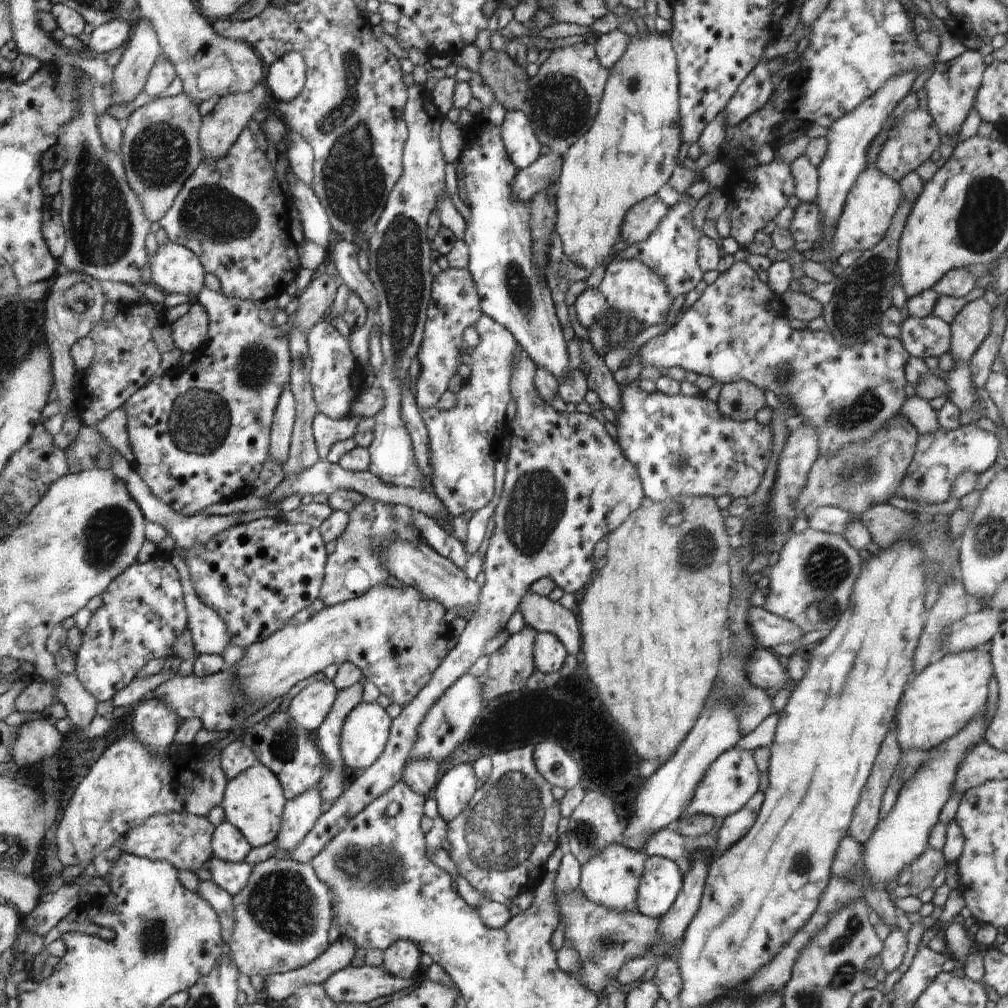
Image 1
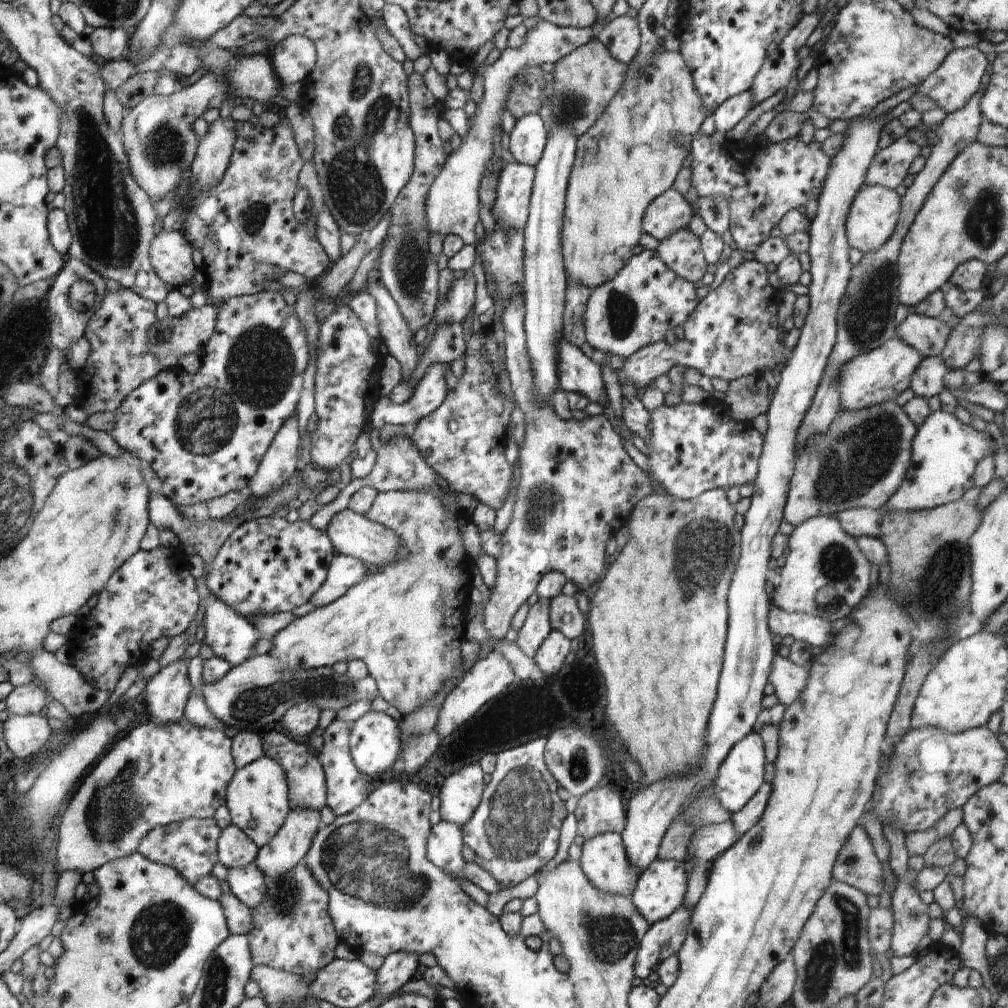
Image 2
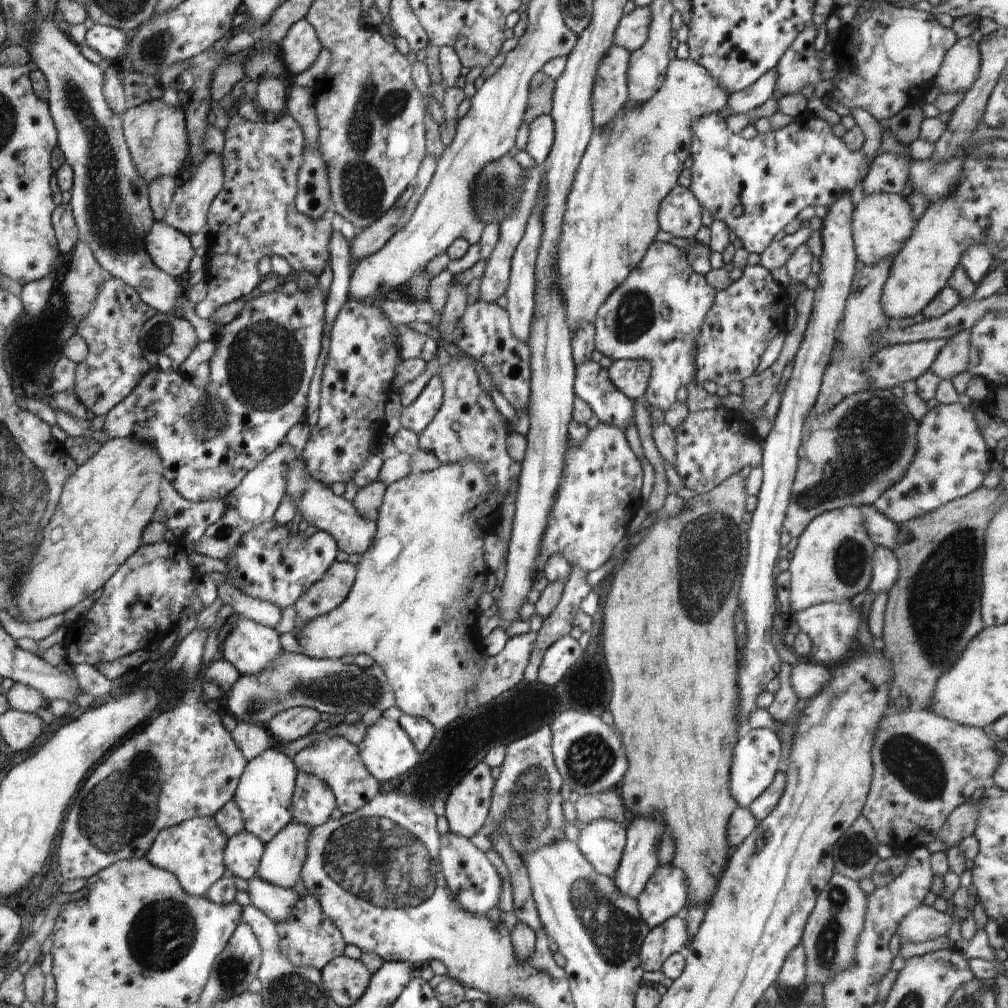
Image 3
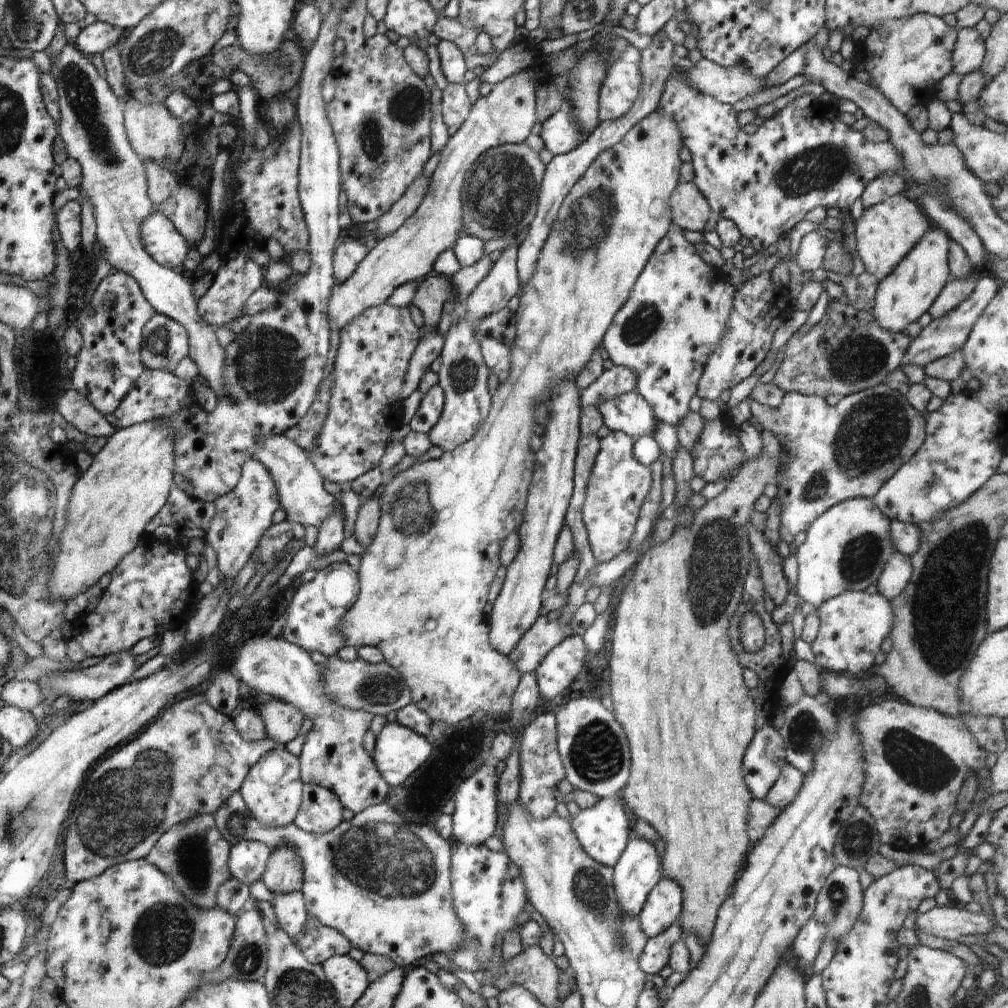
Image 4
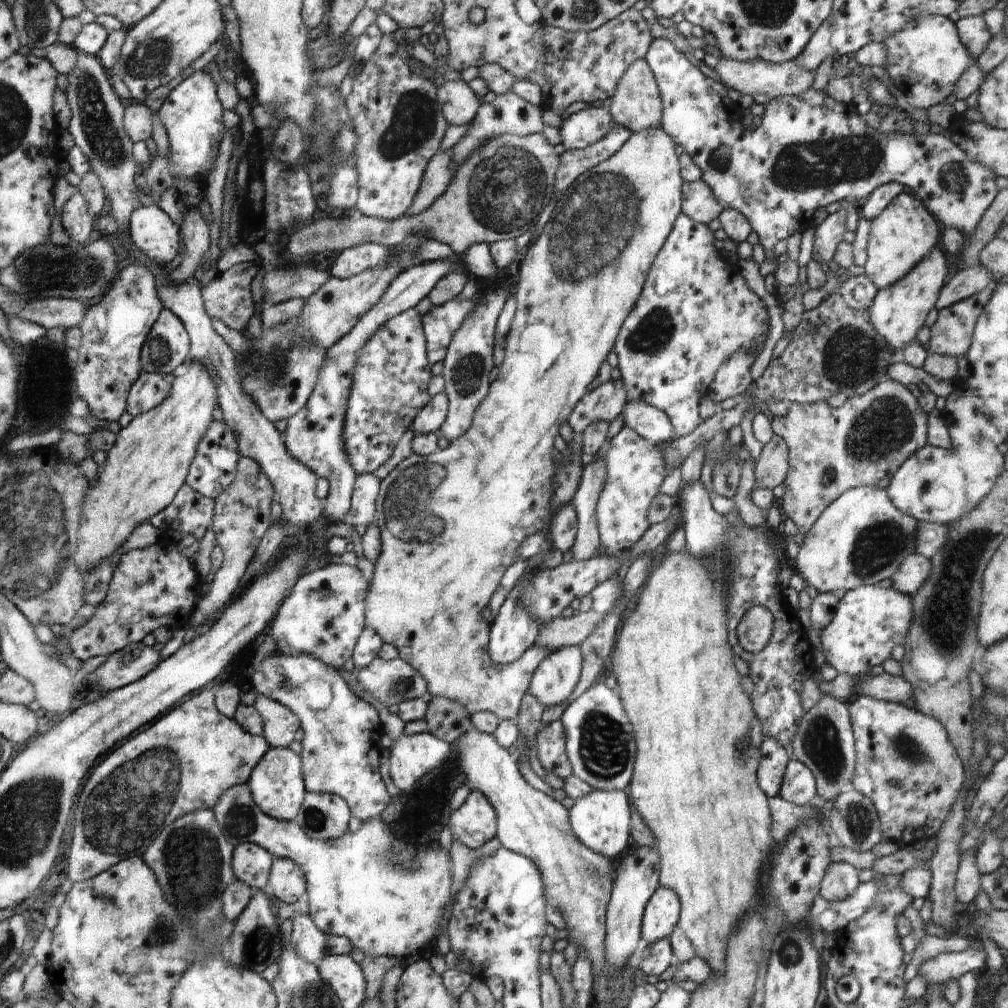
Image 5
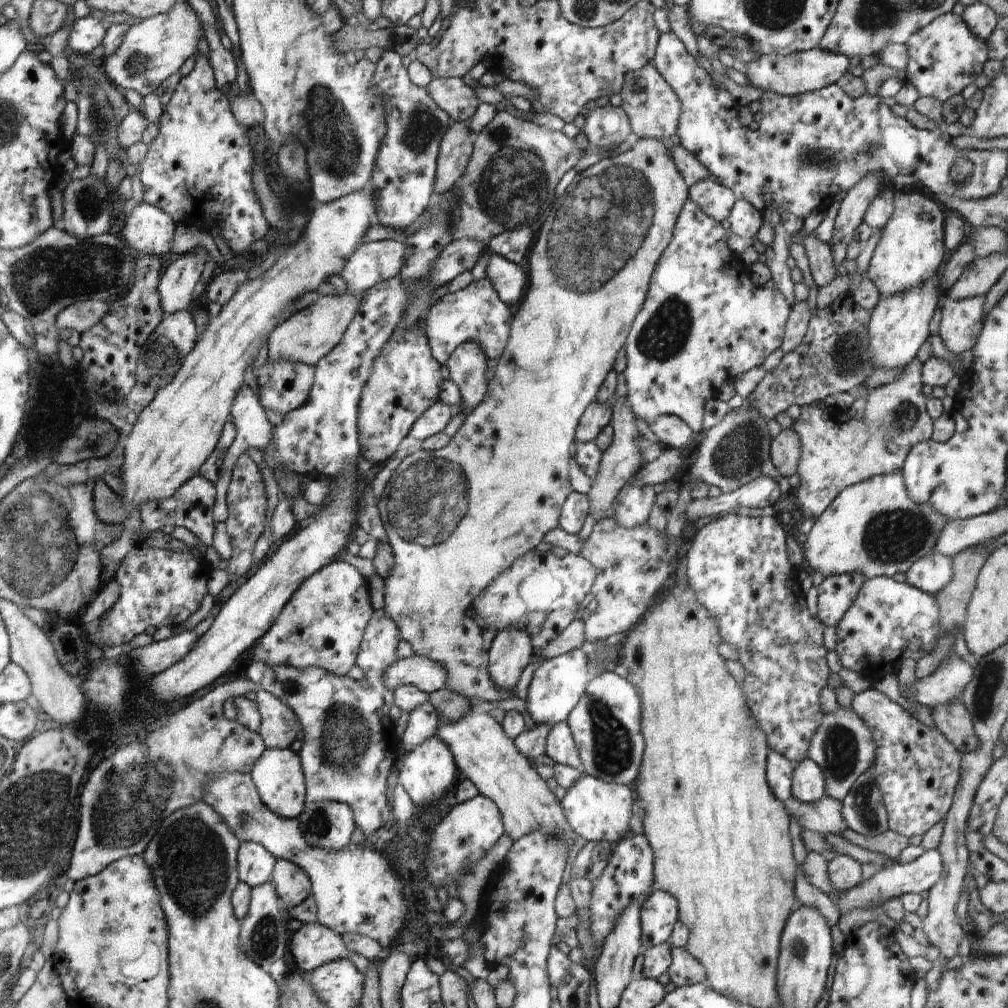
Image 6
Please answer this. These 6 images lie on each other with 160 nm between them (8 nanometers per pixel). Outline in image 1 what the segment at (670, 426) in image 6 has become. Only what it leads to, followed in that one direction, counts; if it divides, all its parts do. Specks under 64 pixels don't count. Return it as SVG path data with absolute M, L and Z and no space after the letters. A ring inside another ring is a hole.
M487 116L481 121L476 118L469 125L461 128L462 133L464 132L464 146L460 153L459 164L464 169L463 181L466 189L466 198L463 201L470 207L463 241L469 250L467 269L475 277L475 283L479 285L484 314L498 324L504 325L537 366L543 366L559 379L572 370L573 364L568 359L567 342L562 335L550 289L533 259L533 238L529 227L530 205L528 201L517 199L513 195L513 180L518 170L509 159L506 145L501 137L501 127L491 123Z

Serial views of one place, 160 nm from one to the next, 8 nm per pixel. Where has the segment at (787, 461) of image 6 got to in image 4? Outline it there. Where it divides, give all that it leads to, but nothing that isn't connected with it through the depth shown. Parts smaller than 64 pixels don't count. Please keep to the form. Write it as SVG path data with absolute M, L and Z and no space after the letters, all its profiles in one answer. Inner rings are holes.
M763 430L762 452L757 460L748 460L737 470L728 480L728 484L719 495L707 500L704 506L693 512L691 523L678 525L672 532L669 539L661 543L649 543L648 549L640 554L634 574L630 578L628 585L619 599L615 600L612 619L614 622L614 632L612 632L612 658L610 658L610 684L612 684L612 700L614 700L614 714L616 720L622 724L630 752L632 752L632 768L630 769L629 779L624 787L622 800L628 804L632 812L639 819L643 819L658 831L664 839L665 849L661 856L662 874L664 877L675 880L682 889L683 903L682 910L677 916L676 922L680 925L683 936L694 935L702 939L704 944L711 937L713 926L715 925L718 909L723 900L728 898L728 892L732 890L732 884L736 880L736 872L740 871L745 856L752 846L746 832L747 814L750 801L753 799L751 792L744 782L742 761L744 752L754 736L756 728L755 701L748 695L749 688L744 684L742 678L743 666L739 663L736 653L732 650L728 627L732 615L742 600L744 594L743 586L747 577L750 563L755 560L755 554L751 549L748 538L747 524L753 515L755 500L762 495L762 491L768 482L774 482L777 476L779 458L782 456L782 448L778 438L773 432Z

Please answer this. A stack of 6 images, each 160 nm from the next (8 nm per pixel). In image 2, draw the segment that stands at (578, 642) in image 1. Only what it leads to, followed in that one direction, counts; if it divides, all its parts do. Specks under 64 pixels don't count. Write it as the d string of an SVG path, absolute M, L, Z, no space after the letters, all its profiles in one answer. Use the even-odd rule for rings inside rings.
M578 591L574 596L564 596L564 594L550 599L550 625L553 630L562 632L568 640L580 638L584 634L584 630L588 627L587 616L582 614L578 608L577 595L582 591Z

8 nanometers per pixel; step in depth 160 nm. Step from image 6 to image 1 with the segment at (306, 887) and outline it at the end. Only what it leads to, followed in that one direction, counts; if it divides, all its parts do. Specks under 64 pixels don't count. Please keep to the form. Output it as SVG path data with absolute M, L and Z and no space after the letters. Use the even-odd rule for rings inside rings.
M318 785L304 791L295 799L287 801L283 808L282 829L276 838L276 857L288 859L290 853L295 849L306 834L315 826L316 819L322 815L320 806L323 803L321 788Z

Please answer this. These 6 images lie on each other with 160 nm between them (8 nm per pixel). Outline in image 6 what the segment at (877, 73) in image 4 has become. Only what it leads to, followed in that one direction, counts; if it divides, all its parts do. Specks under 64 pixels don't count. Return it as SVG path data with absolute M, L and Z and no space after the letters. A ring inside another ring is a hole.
M953 12L932 20L926 28L912 34L905 46L910 50L906 64L908 83L918 90L920 97L932 96L943 103L973 84L989 60L986 41L976 38L964 18Z

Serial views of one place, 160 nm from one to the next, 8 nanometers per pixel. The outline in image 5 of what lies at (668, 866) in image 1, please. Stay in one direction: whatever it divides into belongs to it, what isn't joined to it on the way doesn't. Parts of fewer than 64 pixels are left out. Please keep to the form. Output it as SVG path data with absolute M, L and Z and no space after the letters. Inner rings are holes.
M659 886L644 909L641 938L648 944L667 939L677 926L680 911L678 895L670 887Z

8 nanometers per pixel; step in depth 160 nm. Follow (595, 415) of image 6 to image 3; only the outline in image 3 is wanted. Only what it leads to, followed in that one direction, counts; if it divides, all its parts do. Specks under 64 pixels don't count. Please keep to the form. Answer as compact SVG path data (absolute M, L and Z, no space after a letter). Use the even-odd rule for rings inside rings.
M616 359L607 369L611 383L628 398L643 400L651 377L646 359Z

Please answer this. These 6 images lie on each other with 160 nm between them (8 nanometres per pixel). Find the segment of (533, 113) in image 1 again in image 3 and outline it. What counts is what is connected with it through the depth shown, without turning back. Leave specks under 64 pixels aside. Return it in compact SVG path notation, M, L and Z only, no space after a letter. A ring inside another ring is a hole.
M612 44L596 69L592 87L592 124L599 130L620 114L629 100L627 70L630 53Z

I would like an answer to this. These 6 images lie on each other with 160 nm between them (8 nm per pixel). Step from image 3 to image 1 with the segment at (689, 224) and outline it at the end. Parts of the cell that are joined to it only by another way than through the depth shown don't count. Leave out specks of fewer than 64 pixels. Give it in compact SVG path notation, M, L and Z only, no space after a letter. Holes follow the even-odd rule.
M658 195L646 197L633 204L624 215L620 240L625 240L628 244L646 240L648 235L655 231L665 212L668 212L668 207L658 198Z

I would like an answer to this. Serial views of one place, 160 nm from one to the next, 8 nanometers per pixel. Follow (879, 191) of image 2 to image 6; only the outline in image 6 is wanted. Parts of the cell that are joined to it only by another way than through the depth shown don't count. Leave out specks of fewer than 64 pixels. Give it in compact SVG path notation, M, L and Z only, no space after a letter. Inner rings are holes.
M894 189L894 214L882 228L882 236L867 271L881 297L910 292L912 288L924 284L936 276L944 260L944 214L939 202L920 192L902 191Z

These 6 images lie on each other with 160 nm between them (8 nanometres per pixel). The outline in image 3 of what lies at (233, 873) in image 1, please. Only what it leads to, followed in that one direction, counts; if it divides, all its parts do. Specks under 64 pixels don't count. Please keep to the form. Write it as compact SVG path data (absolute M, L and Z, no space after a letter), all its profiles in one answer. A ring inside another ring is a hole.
M257 874L248 879L248 888L245 890L254 908L267 913L277 924L289 919L294 911L298 895L294 889L266 882Z

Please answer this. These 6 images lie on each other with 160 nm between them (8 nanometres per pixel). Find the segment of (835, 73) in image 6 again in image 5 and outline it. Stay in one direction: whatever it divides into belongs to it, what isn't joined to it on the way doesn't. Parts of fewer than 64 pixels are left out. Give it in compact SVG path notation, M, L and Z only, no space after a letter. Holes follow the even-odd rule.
M720 58L719 63L713 69L720 76L719 82L722 82L729 90L732 89L740 92L741 95L747 94L752 97L756 94L768 94L772 99L803 94L806 90L810 90L817 74L817 70L800 68L800 64L796 64L795 59L791 62L784 62L784 64L773 64L762 58L754 58L747 62Z

